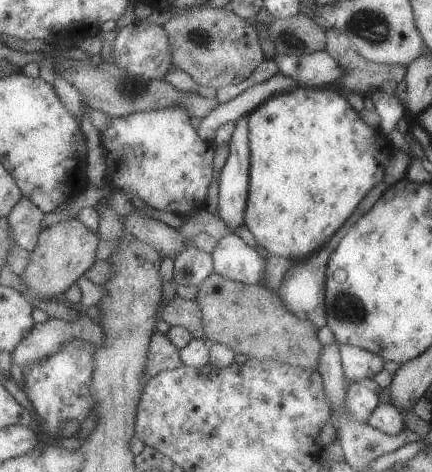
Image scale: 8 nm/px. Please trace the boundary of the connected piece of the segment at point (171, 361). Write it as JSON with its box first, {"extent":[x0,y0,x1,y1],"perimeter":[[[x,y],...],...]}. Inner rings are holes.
{"extent":[144,331,184,382],"perimeter":[[[156,331],[150,344],[144,380],[148,382],[157,374],[180,368],[182,365],[184,365],[184,361],[180,349],[170,340],[167,333]]]}

